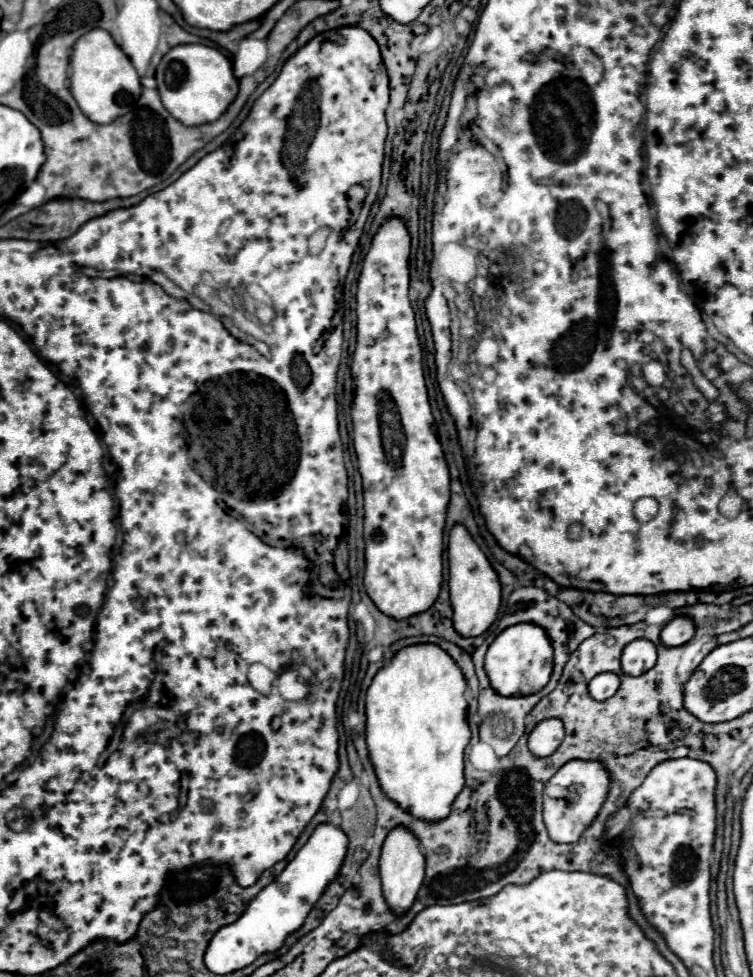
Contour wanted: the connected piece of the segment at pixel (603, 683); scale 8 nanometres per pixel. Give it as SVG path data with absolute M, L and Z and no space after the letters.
M600 673L588 683L588 691L596 701L606 701L620 687L620 677L616 673Z

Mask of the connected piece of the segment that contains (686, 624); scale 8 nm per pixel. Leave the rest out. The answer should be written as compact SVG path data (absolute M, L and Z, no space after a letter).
M678 615L670 623L666 623L666 627L660 633L660 639L666 647L678 647L688 643L694 637L694 631L694 621L686 615Z

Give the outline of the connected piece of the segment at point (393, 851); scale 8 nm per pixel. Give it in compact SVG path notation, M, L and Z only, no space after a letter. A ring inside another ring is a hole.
M394 827L384 845L380 857L380 877L382 877L382 893L386 903L392 907L394 913L404 913L412 907L416 893L424 881L424 853L420 851L420 841L408 827Z

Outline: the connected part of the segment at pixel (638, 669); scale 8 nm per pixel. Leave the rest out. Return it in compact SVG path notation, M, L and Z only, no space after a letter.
M634 639L622 651L622 671L626 675L642 675L656 665L656 645L648 639Z

